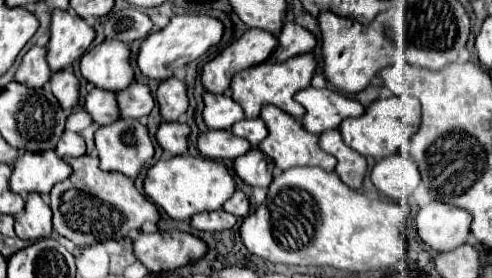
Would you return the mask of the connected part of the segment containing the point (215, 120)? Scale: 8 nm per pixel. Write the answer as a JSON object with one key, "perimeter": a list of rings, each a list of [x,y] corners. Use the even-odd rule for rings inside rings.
{"perimeter":[[[205,91],[203,93],[205,109],[203,109],[203,119],[209,129],[231,129],[237,121],[245,119],[243,109],[237,107],[231,95],[215,95]]]}

